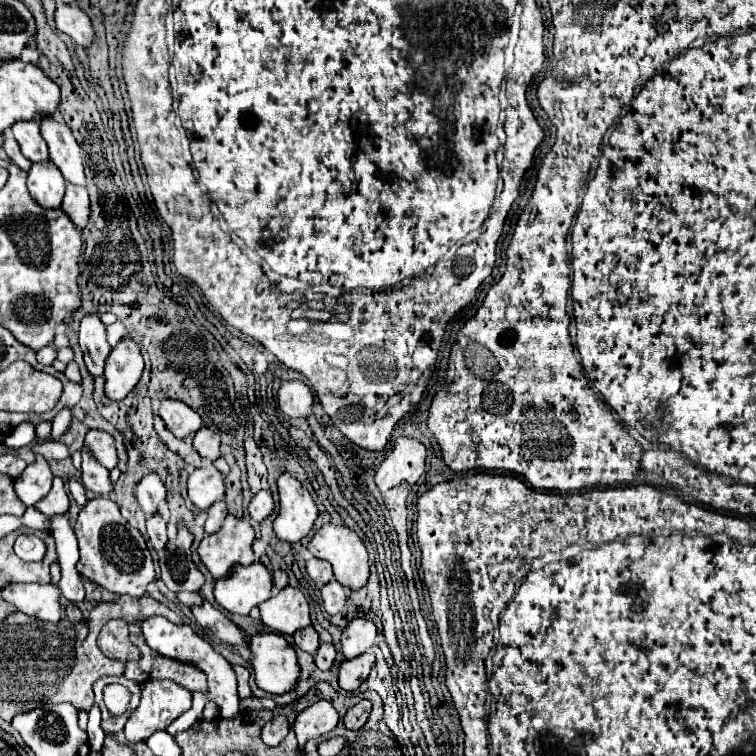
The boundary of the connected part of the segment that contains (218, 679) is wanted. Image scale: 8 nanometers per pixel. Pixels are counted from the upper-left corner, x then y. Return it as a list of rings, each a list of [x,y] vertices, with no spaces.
[[[149,617],[141,623],[141,631],[145,635],[145,641],[151,649],[155,649],[157,653],[165,655],[165,657],[173,657],[185,663],[193,663],[195,667],[203,669],[207,673],[208,692],[195,692],[192,697],[192,707],[188,712],[183,713],[166,729],[170,735],[174,736],[176,732],[181,732],[192,727],[196,722],[202,719],[202,713],[205,705],[209,701],[217,703],[221,709],[221,717],[223,719],[231,719],[239,713],[239,695],[237,695],[237,681],[235,681],[235,673],[231,669],[231,665],[213,651],[213,647],[203,641],[189,625],[173,625],[171,621],[167,621],[165,617]]]

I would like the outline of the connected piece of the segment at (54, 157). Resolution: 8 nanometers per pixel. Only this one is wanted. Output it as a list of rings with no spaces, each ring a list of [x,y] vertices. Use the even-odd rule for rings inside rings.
[[[41,117],[39,125],[41,125],[41,135],[49,147],[49,159],[61,169],[65,181],[75,185],[85,185],[79,143],[75,141],[71,127],[57,117]]]

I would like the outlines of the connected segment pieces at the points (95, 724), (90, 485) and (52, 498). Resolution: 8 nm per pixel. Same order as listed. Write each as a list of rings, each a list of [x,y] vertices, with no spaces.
[[[94,704],[89,712],[88,725],[87,725],[87,735],[90,751],[98,752],[101,751],[105,733],[101,728],[101,711],[98,705]]]
[[[87,449],[81,451],[83,453],[83,463],[81,463],[81,481],[85,485],[87,491],[93,491],[97,495],[105,495],[109,497],[109,493],[113,491],[113,481],[109,479],[109,471],[99,465],[91,453]]]
[[[59,477],[53,479],[53,489],[49,491],[49,495],[43,497],[35,507],[49,519],[53,519],[55,515],[65,515],[69,511],[69,497],[67,497],[63,481]]]

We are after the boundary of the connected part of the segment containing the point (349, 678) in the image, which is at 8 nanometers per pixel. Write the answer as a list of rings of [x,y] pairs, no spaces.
[[[363,653],[361,657],[343,661],[339,667],[339,687],[345,691],[357,691],[359,685],[367,679],[373,663],[375,663],[373,653]]]

